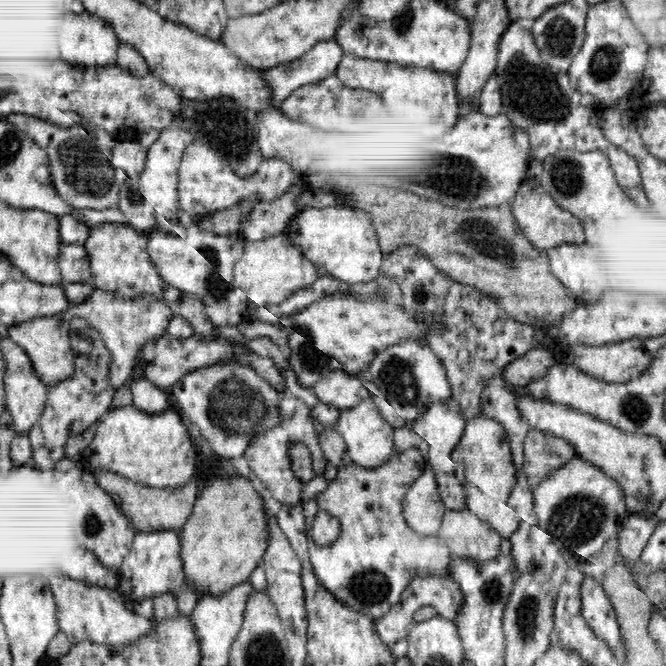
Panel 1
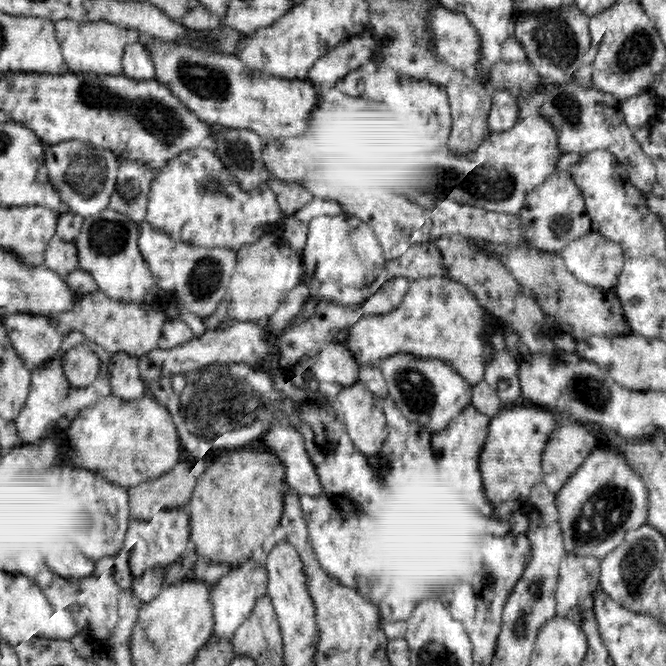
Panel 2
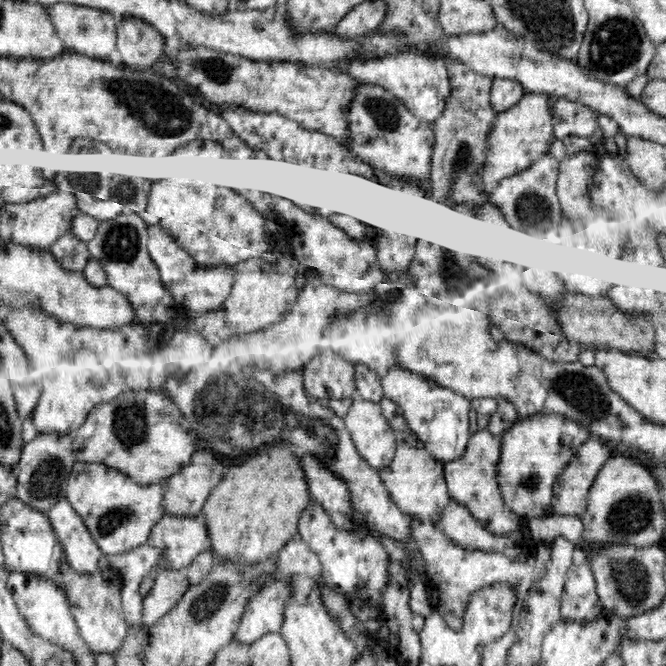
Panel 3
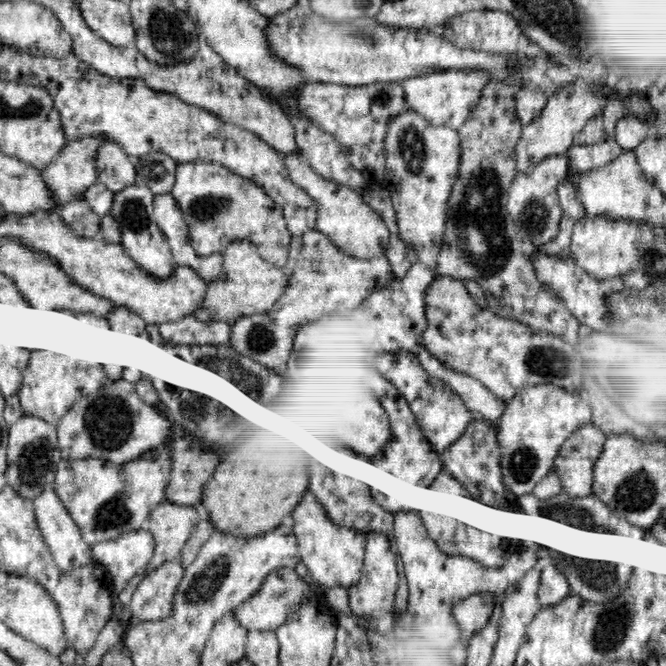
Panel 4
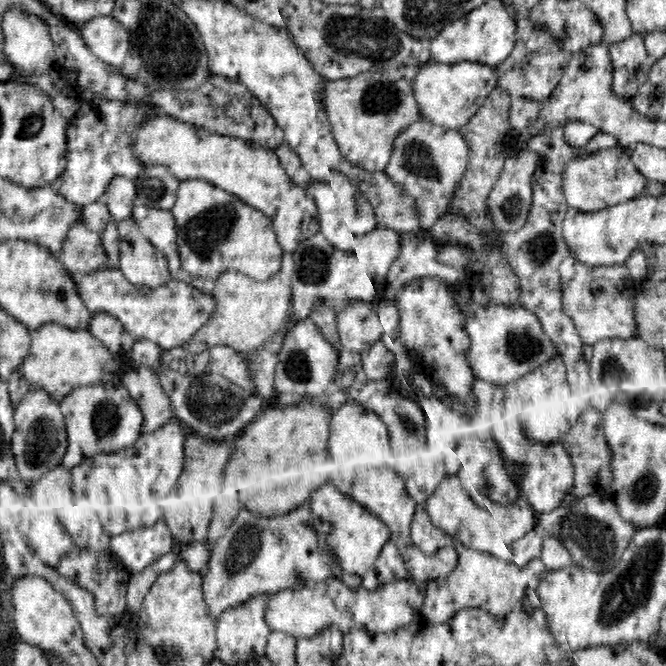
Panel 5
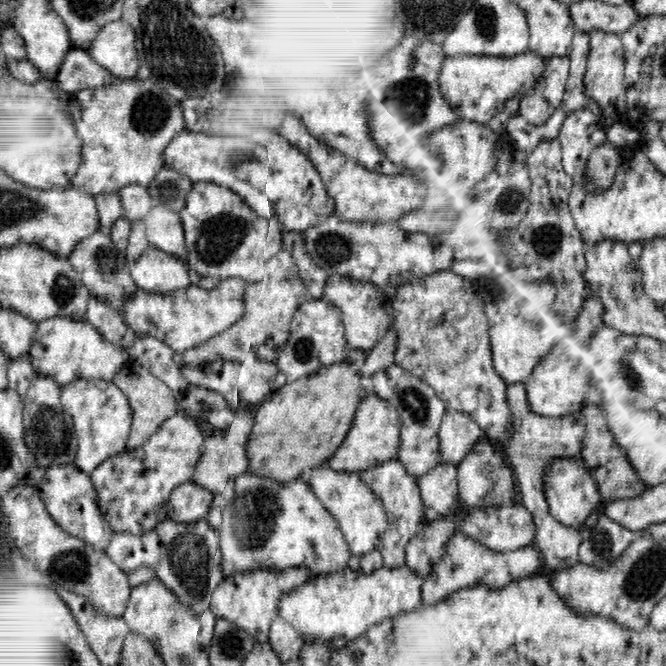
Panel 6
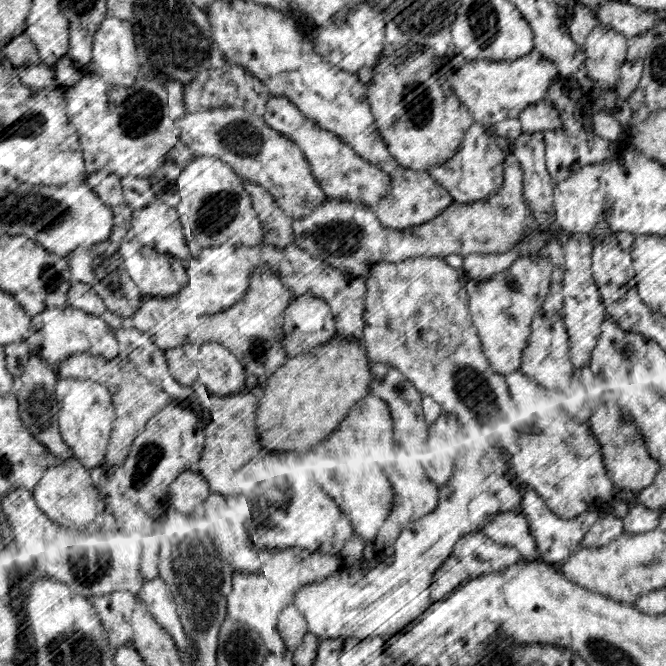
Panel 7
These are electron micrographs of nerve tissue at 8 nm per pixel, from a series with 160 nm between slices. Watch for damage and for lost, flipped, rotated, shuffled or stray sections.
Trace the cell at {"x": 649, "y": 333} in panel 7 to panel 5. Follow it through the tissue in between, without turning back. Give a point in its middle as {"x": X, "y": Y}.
{"x": 599, "y": 299}

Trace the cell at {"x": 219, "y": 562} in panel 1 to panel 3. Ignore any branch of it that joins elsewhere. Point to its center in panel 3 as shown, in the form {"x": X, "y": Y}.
{"x": 257, "y": 507}

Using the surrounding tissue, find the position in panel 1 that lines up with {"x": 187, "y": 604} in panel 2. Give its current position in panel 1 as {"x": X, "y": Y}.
{"x": 189, "y": 618}

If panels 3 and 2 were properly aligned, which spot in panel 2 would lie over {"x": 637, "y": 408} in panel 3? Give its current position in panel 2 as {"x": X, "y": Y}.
{"x": 630, "y": 393}

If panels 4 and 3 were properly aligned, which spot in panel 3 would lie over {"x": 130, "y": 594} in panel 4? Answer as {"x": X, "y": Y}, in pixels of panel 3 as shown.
{"x": 146, "y": 595}

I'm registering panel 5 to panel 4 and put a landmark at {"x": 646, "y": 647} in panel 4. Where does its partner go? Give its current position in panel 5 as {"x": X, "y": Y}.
{"x": 652, "y": 625}

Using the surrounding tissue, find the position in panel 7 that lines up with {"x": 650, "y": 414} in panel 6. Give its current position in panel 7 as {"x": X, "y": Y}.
{"x": 659, "y": 413}

